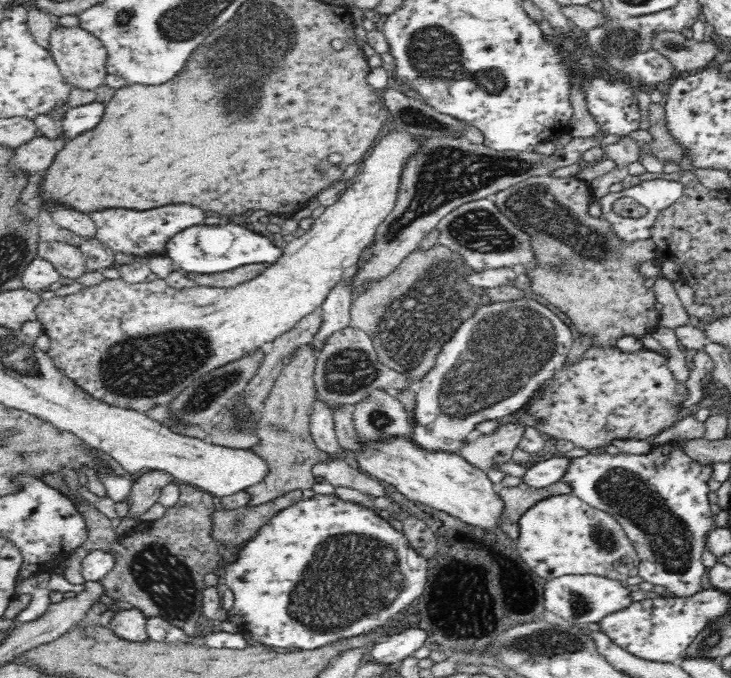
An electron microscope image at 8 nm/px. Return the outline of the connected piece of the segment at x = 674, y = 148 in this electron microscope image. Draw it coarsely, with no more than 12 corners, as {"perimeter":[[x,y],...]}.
{"perimeter":[[650,104],[648,141],[640,141],[640,157],[655,154],[663,165],[686,158],[680,142],[670,139],[664,107]]}

